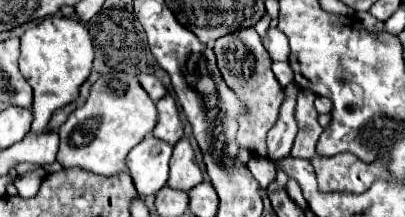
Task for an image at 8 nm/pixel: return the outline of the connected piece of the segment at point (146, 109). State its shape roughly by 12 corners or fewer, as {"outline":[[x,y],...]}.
{"outline":[[134,74],[100,76],[58,128],[58,162],[102,176],[158,120]]}

